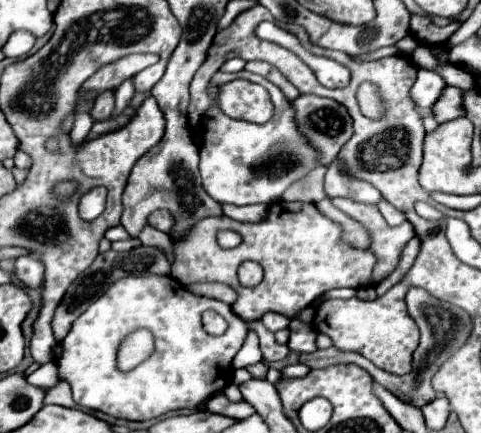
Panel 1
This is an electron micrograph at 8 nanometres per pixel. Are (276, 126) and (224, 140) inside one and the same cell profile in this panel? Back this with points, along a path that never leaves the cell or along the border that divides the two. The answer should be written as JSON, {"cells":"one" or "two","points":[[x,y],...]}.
{"cells":"one","points":[[252,136]]}

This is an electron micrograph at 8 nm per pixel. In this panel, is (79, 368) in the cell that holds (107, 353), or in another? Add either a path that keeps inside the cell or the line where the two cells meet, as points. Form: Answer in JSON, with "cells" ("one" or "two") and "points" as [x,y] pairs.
{"cells":"one","points":[[79,367]]}

